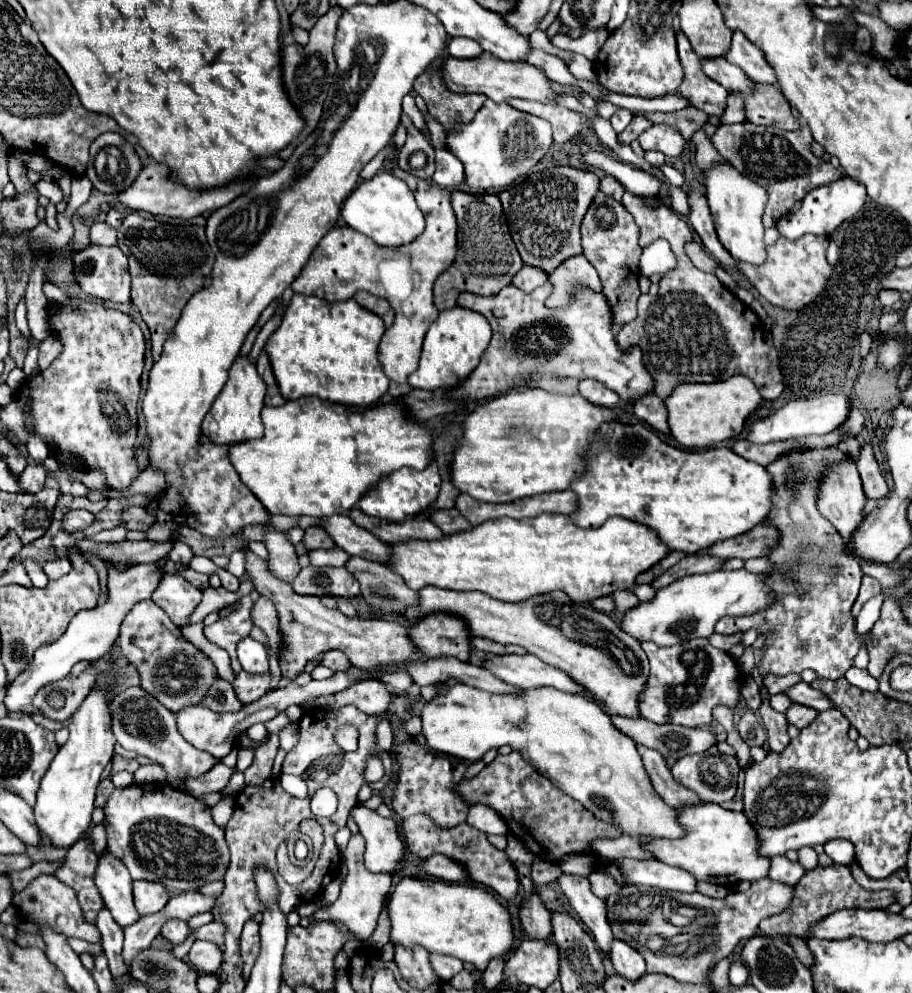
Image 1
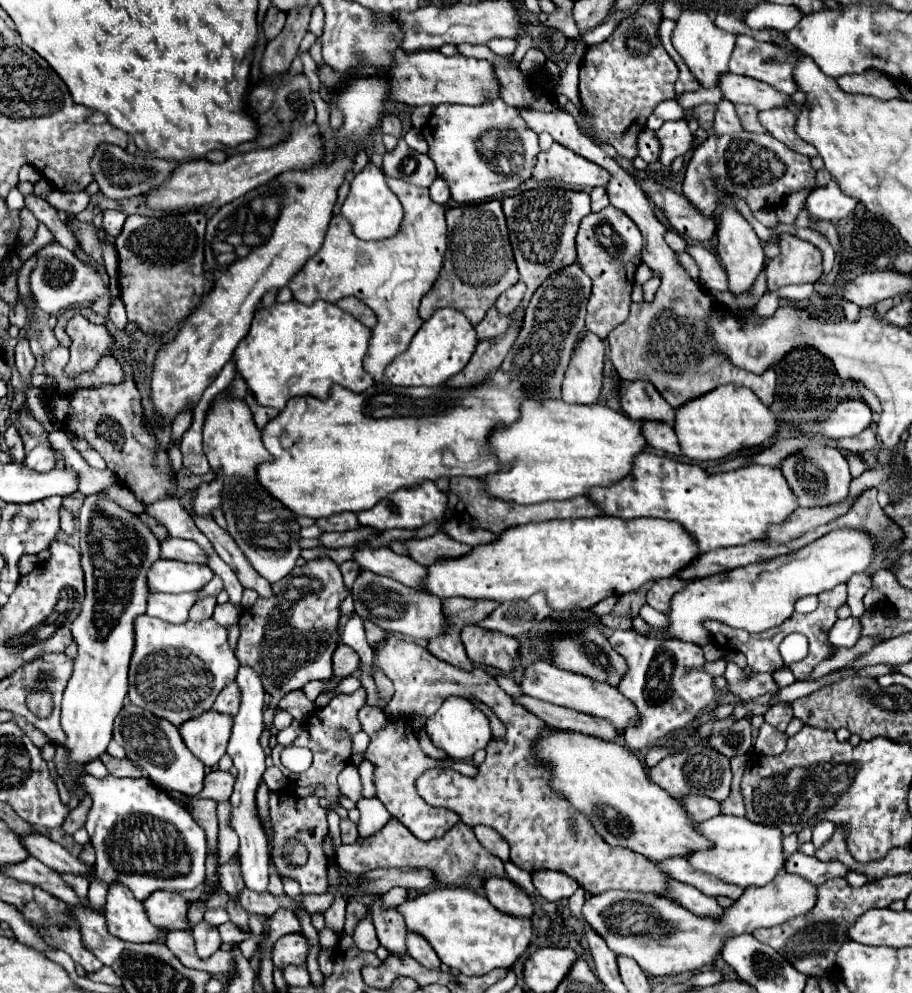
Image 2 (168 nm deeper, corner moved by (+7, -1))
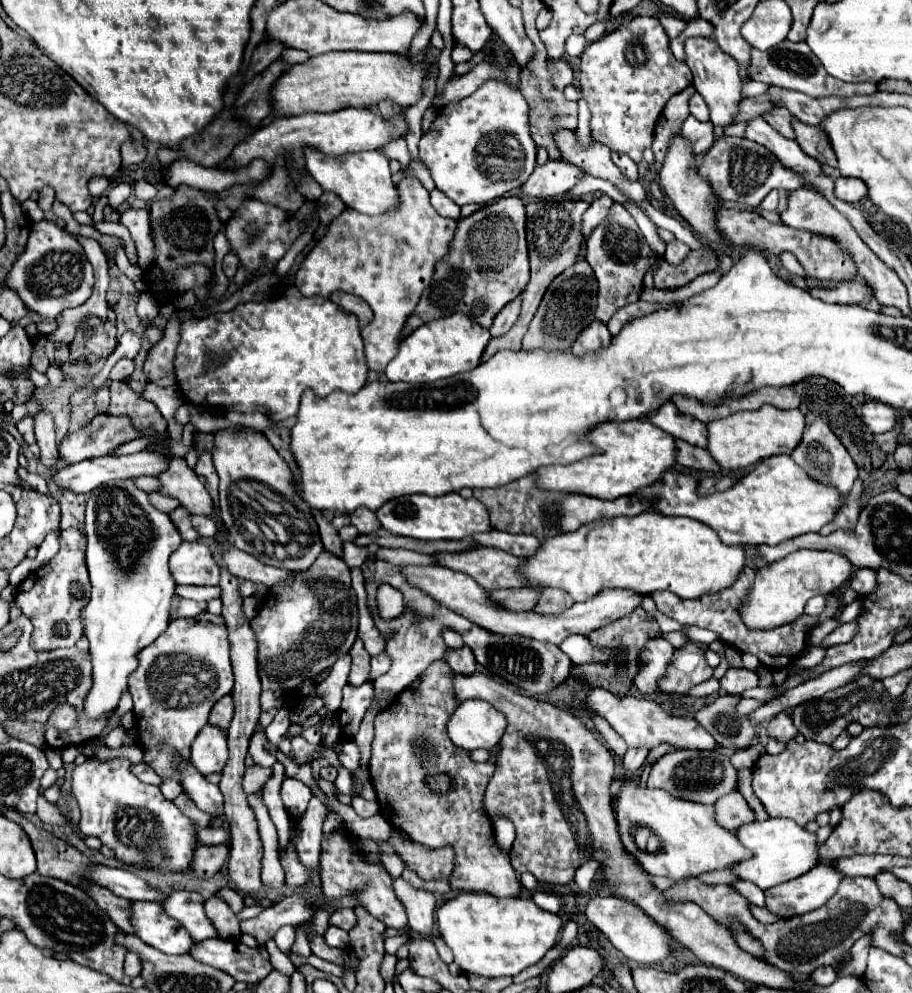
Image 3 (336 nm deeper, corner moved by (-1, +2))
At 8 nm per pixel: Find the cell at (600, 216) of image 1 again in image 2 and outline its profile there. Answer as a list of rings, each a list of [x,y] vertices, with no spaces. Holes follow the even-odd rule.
[[[606,206],[600,212],[592,212],[584,216],[580,222],[580,230],[576,236],[576,250],[578,250],[578,262],[582,270],[592,280],[592,296],[588,300],[588,316],[586,316],[586,330],[598,334],[600,338],[606,338],[610,330],[614,330],[618,324],[622,324],[628,318],[630,312],[630,294],[634,284],[634,272],[642,264],[640,252],[642,252],[642,234],[614,206]]]

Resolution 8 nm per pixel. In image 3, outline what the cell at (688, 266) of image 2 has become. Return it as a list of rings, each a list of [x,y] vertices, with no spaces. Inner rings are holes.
[[[674,239],[674,241],[668,243],[668,249],[666,249],[666,253],[664,253],[664,261],[672,263],[672,265],[678,265],[678,263],[682,263],[682,261],[686,259],[688,253],[690,253],[690,247]]]

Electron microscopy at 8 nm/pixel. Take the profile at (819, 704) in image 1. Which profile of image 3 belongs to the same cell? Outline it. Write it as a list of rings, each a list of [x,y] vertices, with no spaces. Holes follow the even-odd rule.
[[[730,667],[730,669],[726,671],[726,675],[720,679],[720,685],[722,685],[722,689],[726,689],[726,693],[730,693],[730,695],[740,695],[742,691],[760,685],[760,675],[758,675],[756,671]]]

